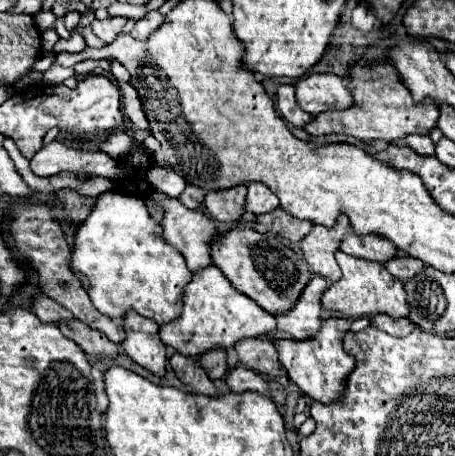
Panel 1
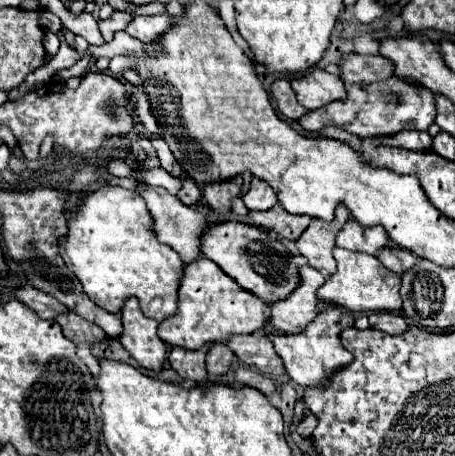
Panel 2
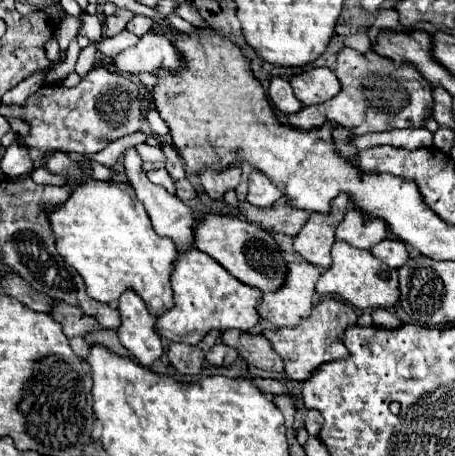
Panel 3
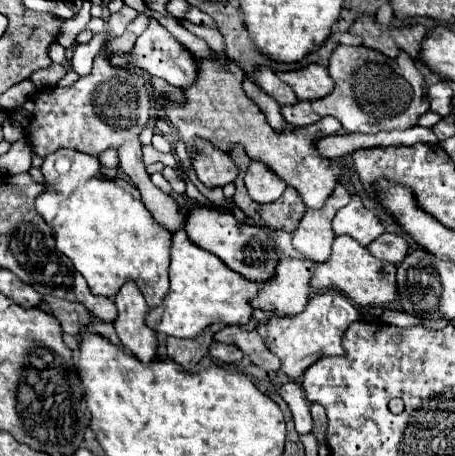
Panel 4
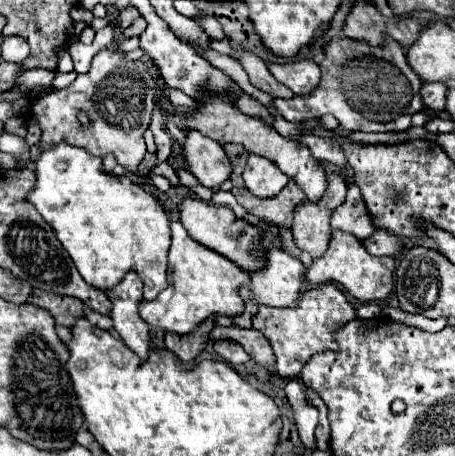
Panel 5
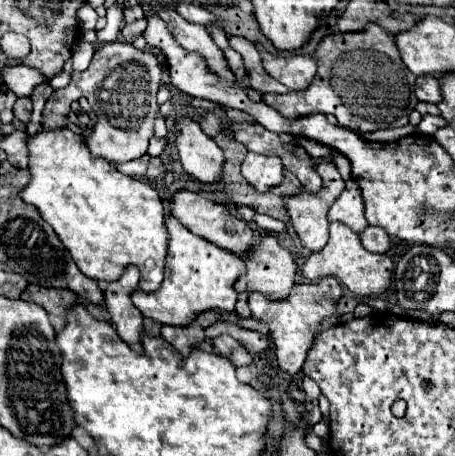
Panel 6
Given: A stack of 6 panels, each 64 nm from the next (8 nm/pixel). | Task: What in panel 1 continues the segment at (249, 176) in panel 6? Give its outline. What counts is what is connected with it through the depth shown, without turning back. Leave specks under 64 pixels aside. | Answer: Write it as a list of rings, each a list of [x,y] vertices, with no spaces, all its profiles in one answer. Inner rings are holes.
[[[248,184],[248,198],[246,198],[246,210],[252,214],[266,214],[274,208],[278,208],[278,198],[264,186],[264,184]]]

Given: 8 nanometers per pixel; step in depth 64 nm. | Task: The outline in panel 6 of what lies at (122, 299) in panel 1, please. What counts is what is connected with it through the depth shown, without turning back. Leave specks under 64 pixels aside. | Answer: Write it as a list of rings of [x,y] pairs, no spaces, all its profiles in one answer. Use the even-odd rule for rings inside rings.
[[[70,128],[56,132],[38,132],[28,138],[30,150],[30,184],[20,192],[20,198],[26,204],[38,208],[40,216],[54,228],[60,242],[72,254],[72,260],[84,276],[100,282],[114,282],[122,276],[124,268],[134,264],[140,270],[140,286],[144,292],[156,292],[164,280],[166,266],[166,248],[168,248],[168,230],[164,226],[166,214],[164,204],[154,188],[146,182],[134,180],[110,168],[104,158],[94,158],[76,132]]]

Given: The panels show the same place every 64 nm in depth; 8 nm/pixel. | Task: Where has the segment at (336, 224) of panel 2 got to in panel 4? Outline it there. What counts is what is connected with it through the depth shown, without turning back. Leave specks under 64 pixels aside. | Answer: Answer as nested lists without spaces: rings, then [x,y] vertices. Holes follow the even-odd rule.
[[[340,184],[326,200],[326,206],[322,210],[308,210],[304,214],[304,218],[300,220],[300,226],[292,234],[294,248],[300,254],[304,254],[304,258],[316,264],[322,264],[328,260],[332,242],[336,238],[336,234],[332,232],[332,218],[348,202],[350,202],[350,192]]]

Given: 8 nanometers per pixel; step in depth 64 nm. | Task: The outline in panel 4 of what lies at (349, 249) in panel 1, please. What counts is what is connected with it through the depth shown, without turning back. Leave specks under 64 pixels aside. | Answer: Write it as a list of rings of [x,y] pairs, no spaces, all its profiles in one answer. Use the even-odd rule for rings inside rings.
[[[354,194],[350,204],[344,206],[340,210],[340,214],[336,214],[332,228],[334,228],[336,236],[346,234],[346,236],[354,238],[356,242],[360,242],[362,246],[368,246],[386,230],[382,220],[376,216],[374,210],[370,210],[364,204],[360,194]]]

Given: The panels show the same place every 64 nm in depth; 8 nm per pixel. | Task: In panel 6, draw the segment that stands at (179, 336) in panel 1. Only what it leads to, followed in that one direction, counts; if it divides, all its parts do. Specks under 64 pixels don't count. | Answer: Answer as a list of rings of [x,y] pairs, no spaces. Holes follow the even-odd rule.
[[[168,218],[166,228],[170,232],[170,244],[168,244],[168,256],[166,256],[164,282],[158,292],[146,294],[140,290],[136,292],[136,296],[132,296],[132,302],[142,312],[142,316],[162,326],[164,324],[188,326],[202,312],[208,312],[208,310],[234,312],[236,300],[238,300],[234,282],[246,272],[244,260],[240,260],[240,256],[232,256],[232,252],[222,252],[222,248],[216,248],[206,240],[198,240],[176,218]]]

